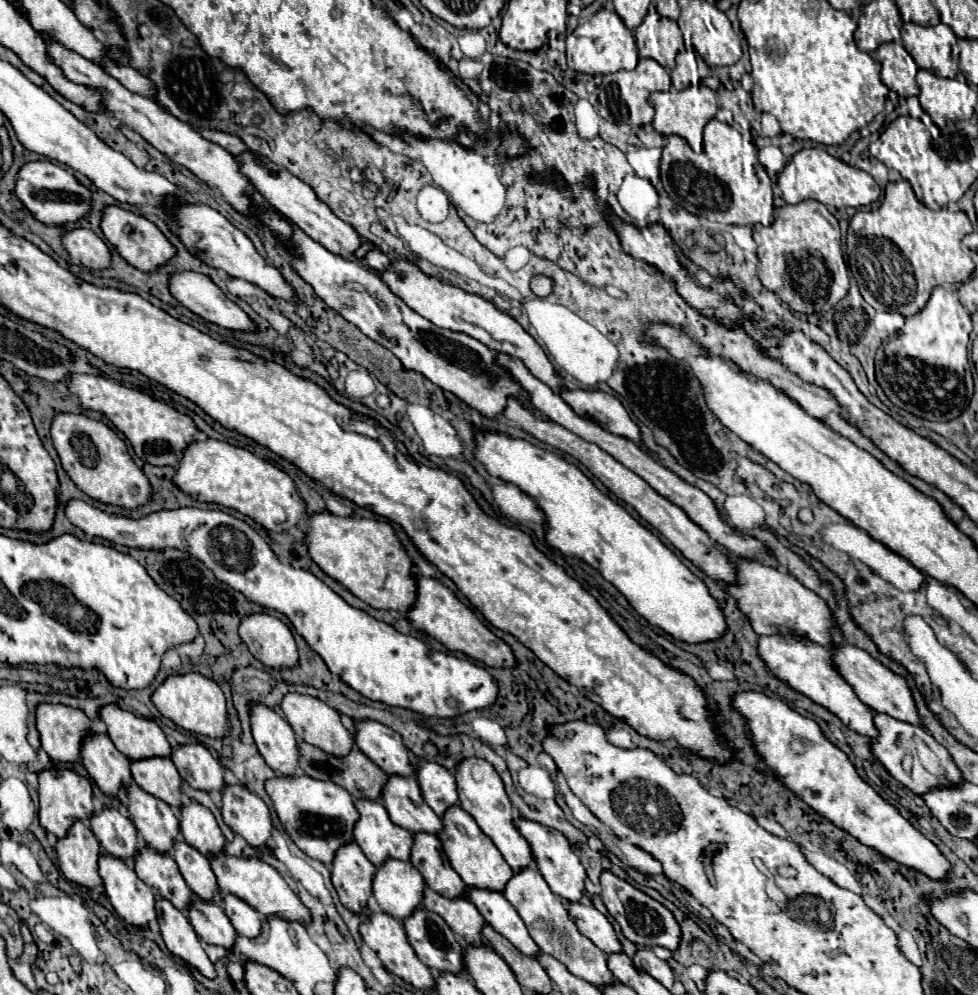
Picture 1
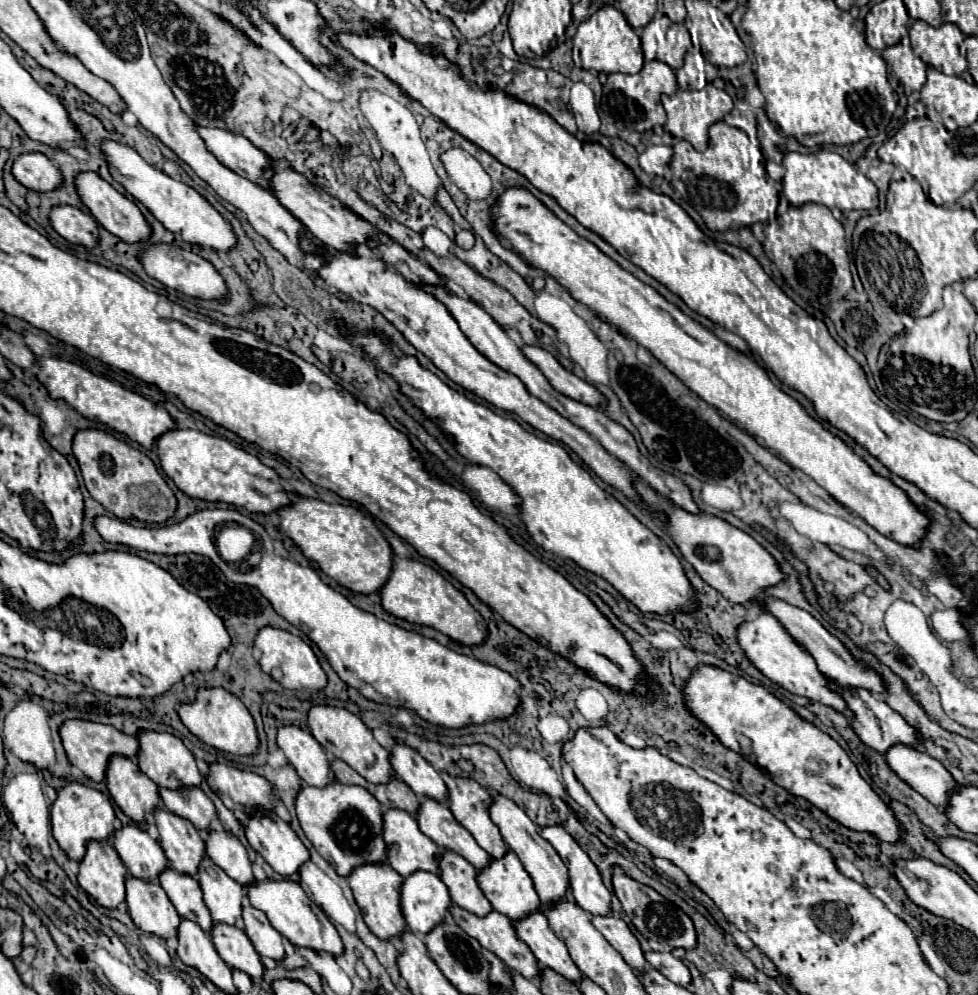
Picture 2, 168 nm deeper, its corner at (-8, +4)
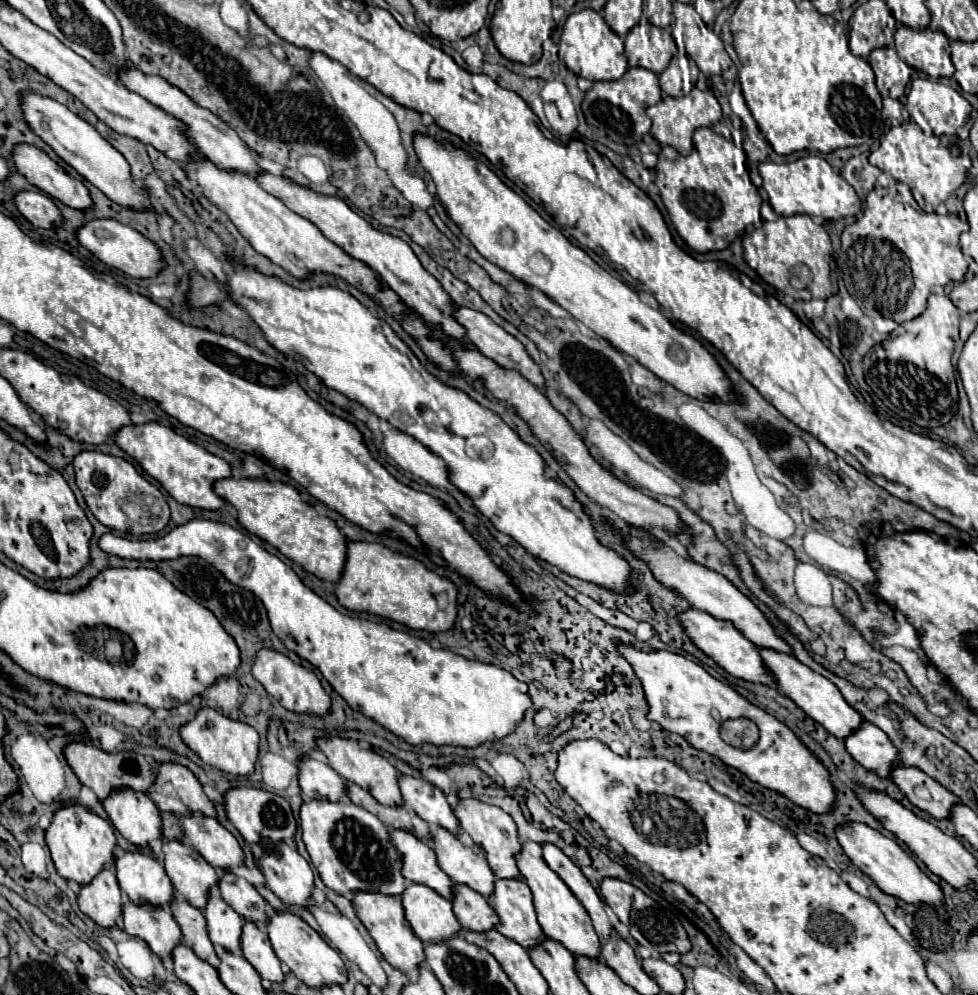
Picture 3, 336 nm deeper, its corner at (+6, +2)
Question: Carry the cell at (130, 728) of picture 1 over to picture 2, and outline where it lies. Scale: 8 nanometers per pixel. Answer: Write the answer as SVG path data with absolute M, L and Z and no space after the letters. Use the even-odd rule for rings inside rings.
M140 729L138 731L138 743L140 743L140 751L138 751L138 767L160 787L168 787L168 789L178 789L184 785L200 785L202 775L196 767L196 761L192 757L192 753L188 751L188 747L174 737L172 733L158 733L154 729Z

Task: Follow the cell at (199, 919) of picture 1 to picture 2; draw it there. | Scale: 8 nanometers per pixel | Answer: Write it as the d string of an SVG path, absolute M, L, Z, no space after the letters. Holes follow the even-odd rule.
M214 923L212 941L214 941L220 957L230 967L244 971L252 979L262 977L264 965L260 961L260 955L256 953L248 935L240 927L236 927L236 925L228 927L228 923Z

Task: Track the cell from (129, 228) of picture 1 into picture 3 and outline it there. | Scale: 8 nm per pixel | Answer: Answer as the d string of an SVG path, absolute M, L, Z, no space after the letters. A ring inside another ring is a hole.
M20 143L12 149L12 161L16 171L22 173L30 185L42 189L64 205L74 209L88 209L92 205L88 189L78 179L70 177L42 149Z

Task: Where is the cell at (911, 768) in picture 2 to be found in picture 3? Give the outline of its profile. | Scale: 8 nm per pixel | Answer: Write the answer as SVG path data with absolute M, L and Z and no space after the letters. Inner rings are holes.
M862 721L850 737L844 737L844 747L862 767L878 773L880 777L890 777L890 771L898 763L898 751L888 735L868 721Z

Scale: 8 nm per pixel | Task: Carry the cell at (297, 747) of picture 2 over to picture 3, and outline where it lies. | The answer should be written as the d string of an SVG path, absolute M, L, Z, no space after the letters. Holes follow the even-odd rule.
M304 757L298 763L300 789L310 799L342 801L346 797L346 781L326 763Z

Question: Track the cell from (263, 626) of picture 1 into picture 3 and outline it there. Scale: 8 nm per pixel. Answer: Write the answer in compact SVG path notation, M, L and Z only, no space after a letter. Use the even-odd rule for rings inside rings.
M272 649L258 651L252 673L262 683L262 687L274 699L278 699L278 703L288 711L294 711L300 715L326 715L330 711L330 697L322 689L320 679L310 669L290 661L286 655L278 653L278 651L272 651Z

